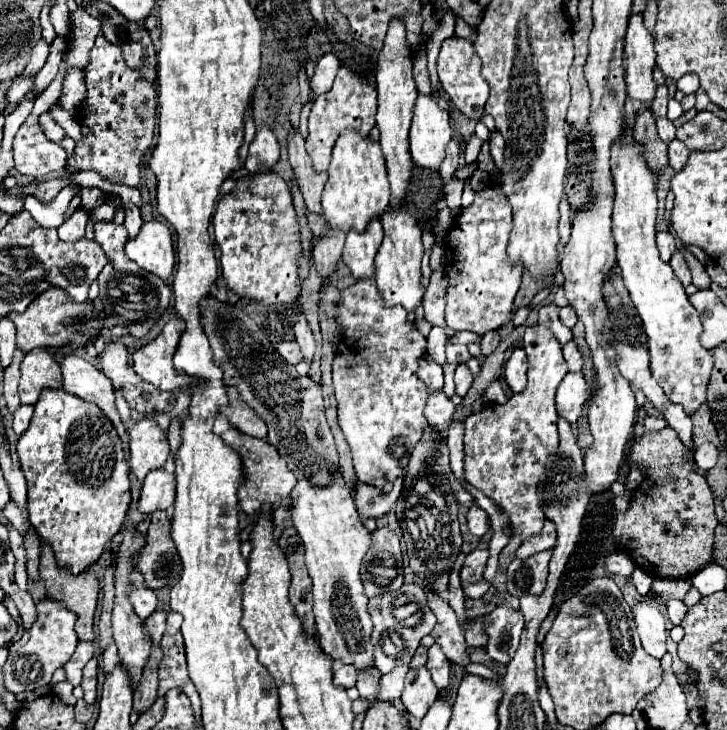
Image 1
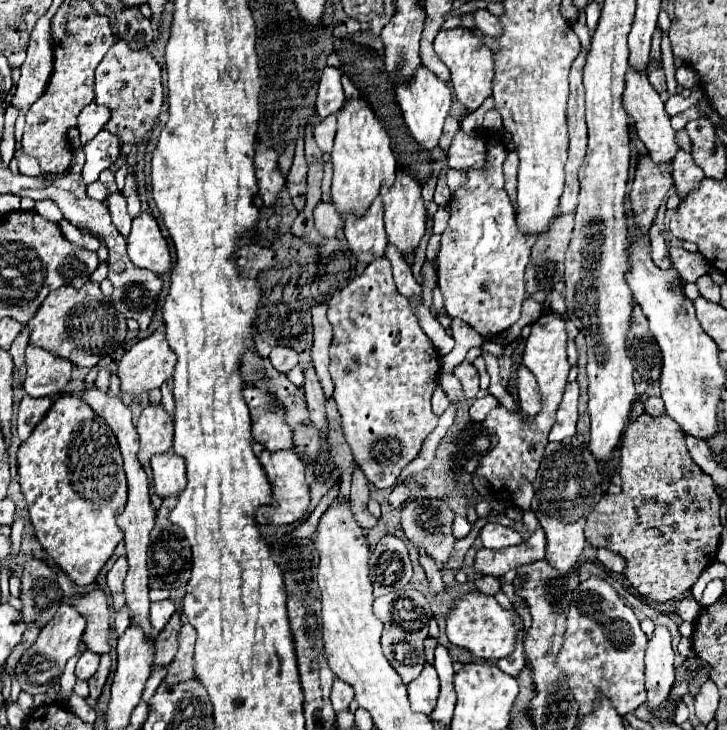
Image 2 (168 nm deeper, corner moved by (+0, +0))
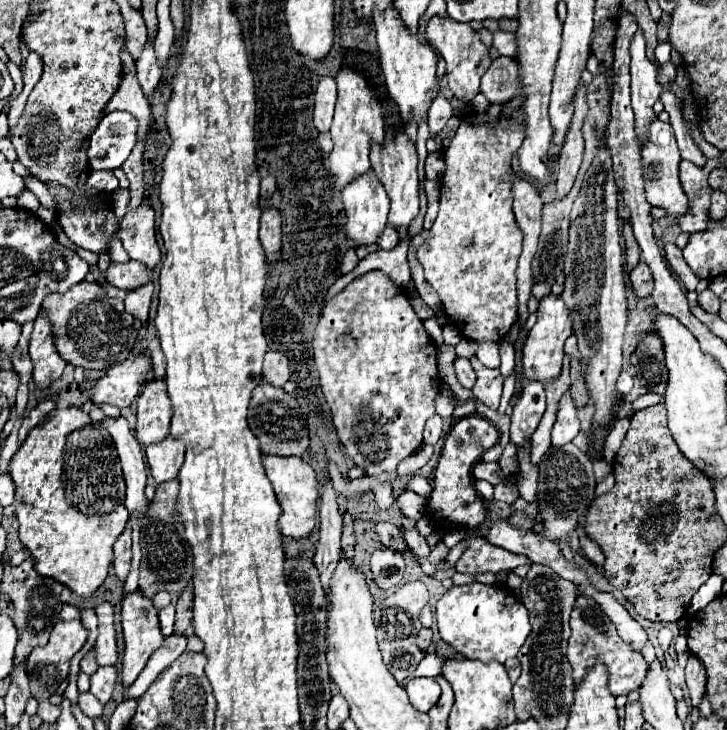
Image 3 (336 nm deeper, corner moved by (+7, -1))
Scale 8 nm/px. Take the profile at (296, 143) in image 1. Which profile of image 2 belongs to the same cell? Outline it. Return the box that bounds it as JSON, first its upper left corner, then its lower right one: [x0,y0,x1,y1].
[313,200,345,238]

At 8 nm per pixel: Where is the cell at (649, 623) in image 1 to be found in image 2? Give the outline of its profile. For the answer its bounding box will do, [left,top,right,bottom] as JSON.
[645,626,675,706]

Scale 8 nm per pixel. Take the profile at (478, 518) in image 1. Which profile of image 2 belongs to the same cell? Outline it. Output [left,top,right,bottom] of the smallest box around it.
[481,532,521,548]

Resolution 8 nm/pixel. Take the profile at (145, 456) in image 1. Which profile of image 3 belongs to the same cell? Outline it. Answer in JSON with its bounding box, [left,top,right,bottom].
[136,379,172,445]

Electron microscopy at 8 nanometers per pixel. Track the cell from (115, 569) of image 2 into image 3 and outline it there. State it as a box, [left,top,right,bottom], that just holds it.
[114,525,132,579]

